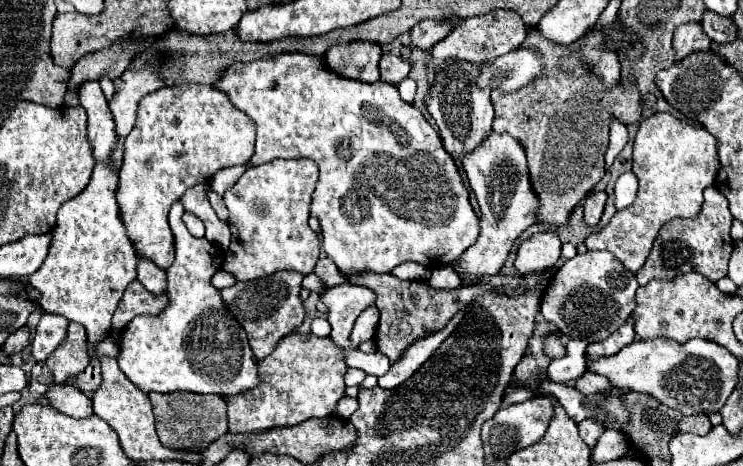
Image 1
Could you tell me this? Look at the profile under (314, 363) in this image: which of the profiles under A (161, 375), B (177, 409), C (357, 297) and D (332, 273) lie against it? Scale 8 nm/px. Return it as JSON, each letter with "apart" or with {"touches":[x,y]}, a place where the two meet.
{"A":{"touches":[254,387]},"B":{"touches":[227,415]},"C":{"touches":[338,346]},"D":"apart"}

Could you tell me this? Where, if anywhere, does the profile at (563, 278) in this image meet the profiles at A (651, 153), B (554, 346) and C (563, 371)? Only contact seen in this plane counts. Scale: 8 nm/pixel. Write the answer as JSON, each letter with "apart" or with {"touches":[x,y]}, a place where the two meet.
{"A":{"touches":[615,257]},"B":{"touches":[560,332]},"C":{"touches":[579,339]}}

